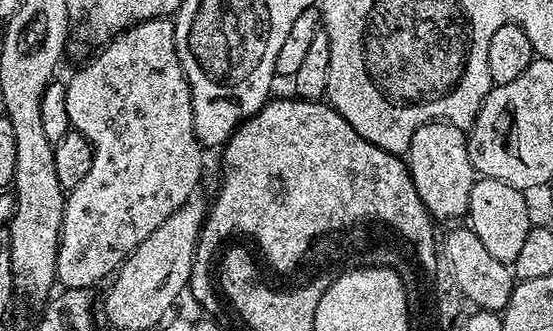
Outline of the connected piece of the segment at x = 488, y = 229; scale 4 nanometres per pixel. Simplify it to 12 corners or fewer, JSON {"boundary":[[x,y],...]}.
{"boundary":[[476,178],[466,218],[514,264],[533,220],[520,188]]}

